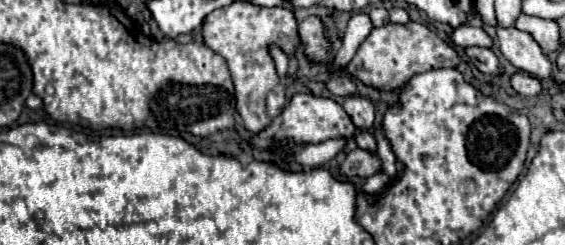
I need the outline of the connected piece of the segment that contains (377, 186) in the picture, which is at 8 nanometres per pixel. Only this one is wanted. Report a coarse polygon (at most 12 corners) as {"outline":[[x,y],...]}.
{"outline":[[377,172],[365,180],[363,190],[379,194],[389,176]]}

